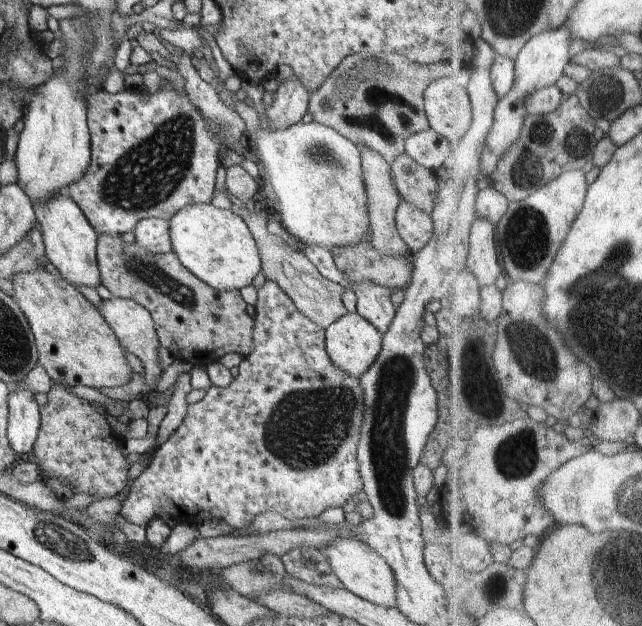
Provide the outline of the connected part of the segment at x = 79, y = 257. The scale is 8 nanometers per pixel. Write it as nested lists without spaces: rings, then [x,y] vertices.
[[[63,191],[52,196],[46,202],[34,202],[33,209],[37,222],[42,226],[42,240],[44,240],[48,263],[58,269],[58,272],[75,287],[89,287],[96,290],[101,284],[101,276],[97,264],[96,247],[97,234],[88,224],[88,220],[78,204]]]

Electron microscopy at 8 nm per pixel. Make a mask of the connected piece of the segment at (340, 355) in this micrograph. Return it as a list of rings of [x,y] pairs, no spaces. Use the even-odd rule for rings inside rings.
[[[346,313],[340,317],[340,320],[330,324],[325,330],[324,348],[326,354],[330,356],[332,364],[336,364],[336,368],[340,368],[344,374],[360,378],[372,366],[374,360],[382,348],[383,334],[368,320],[364,320],[362,316]]]

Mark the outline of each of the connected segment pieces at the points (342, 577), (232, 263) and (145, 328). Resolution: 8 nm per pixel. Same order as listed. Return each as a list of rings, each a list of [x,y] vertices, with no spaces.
[[[336,538],[332,544],[328,544],[322,554],[326,556],[332,572],[338,576],[340,584],[350,592],[360,596],[364,600],[373,602],[380,606],[392,608],[397,606],[396,579],[393,577],[392,568],[372,548],[366,546],[360,539]]]
[[[211,203],[190,204],[184,206],[170,221],[170,246],[176,258],[188,272],[192,272],[196,278],[202,280],[219,291],[240,290],[244,286],[250,286],[252,280],[262,271],[262,261],[256,244],[256,239],[252,236],[251,229],[242,217],[232,209],[222,209],[213,206]]]
[[[112,297],[103,300],[100,314],[102,314],[108,326],[112,328],[112,332],[116,334],[116,340],[118,340],[120,348],[134,354],[142,362],[144,371],[140,374],[144,377],[146,383],[150,388],[155,387],[162,378],[163,370],[160,368],[160,362],[158,362],[160,342],[150,312],[136,301]]]

